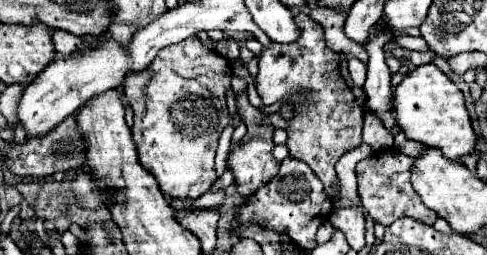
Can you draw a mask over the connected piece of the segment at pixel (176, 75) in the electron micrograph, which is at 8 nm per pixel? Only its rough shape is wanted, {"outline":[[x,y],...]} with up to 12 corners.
{"outline":[[197,36],[123,92],[165,196],[213,182],[233,70]]}

